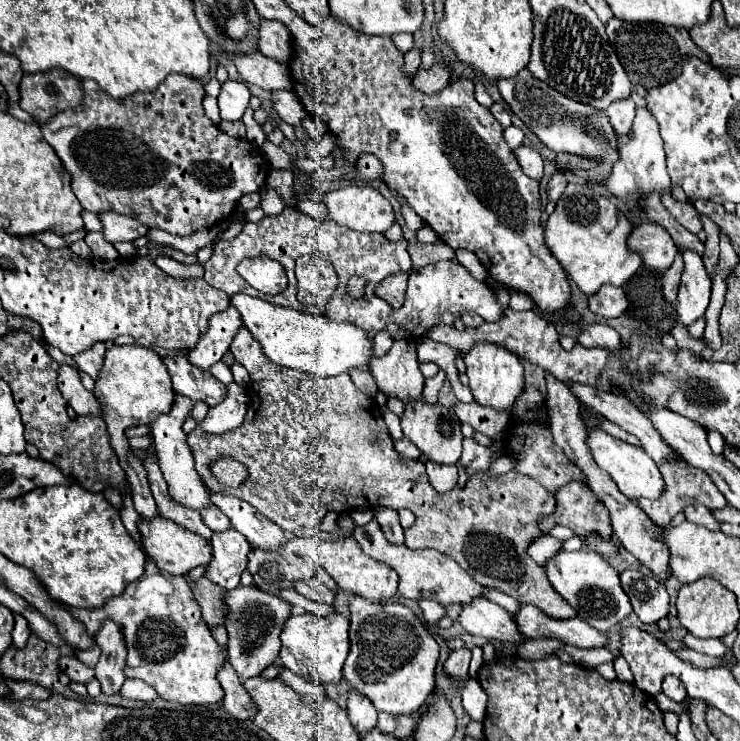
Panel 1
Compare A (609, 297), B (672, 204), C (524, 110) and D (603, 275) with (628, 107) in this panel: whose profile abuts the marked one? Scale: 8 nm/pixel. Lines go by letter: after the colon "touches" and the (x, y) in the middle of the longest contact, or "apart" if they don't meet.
A: apart
B: apart
C: touches (611, 126)
D: apart

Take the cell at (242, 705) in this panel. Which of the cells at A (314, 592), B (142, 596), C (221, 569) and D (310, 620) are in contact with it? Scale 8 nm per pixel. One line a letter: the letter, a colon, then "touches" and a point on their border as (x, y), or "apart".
A: apart
B: touches (220, 684)
C: apart
D: apart

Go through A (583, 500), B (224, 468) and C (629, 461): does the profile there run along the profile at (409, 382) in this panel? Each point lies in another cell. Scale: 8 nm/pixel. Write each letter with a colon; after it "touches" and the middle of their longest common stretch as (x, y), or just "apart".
A: apart
B: apart
C: apart

